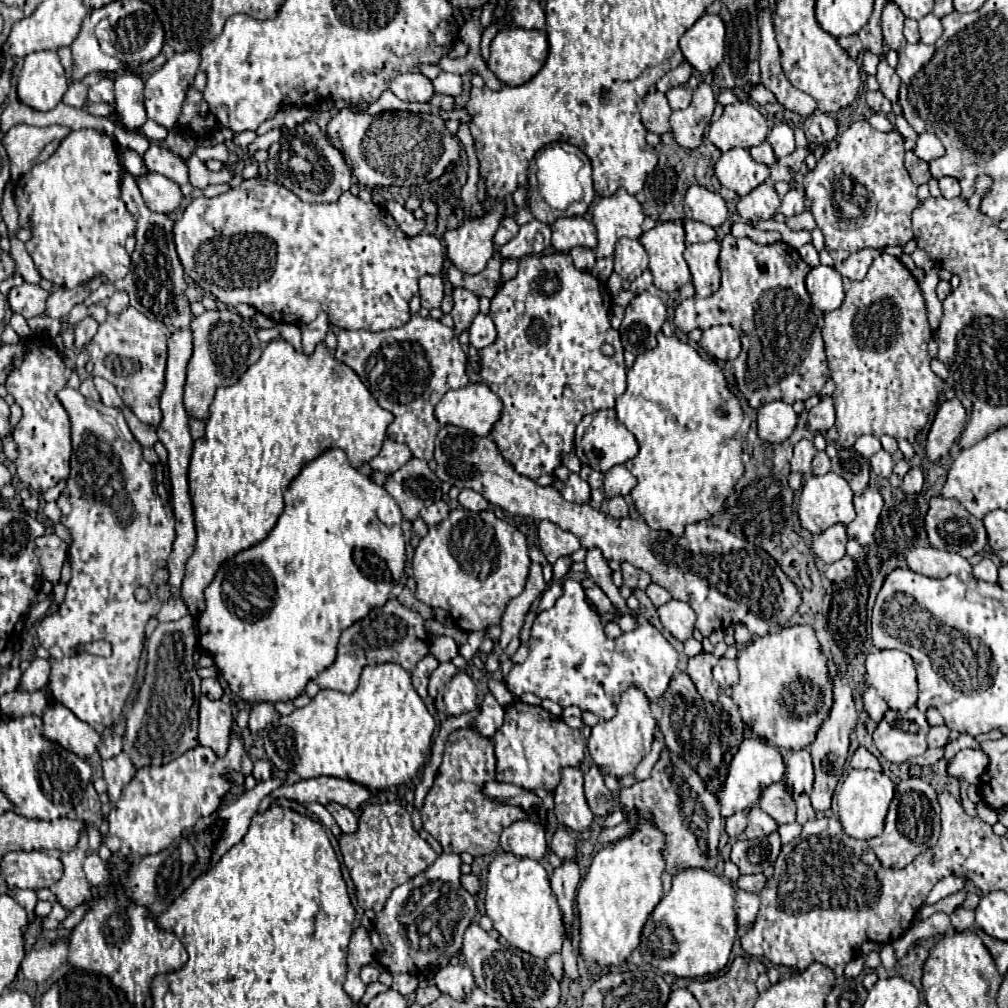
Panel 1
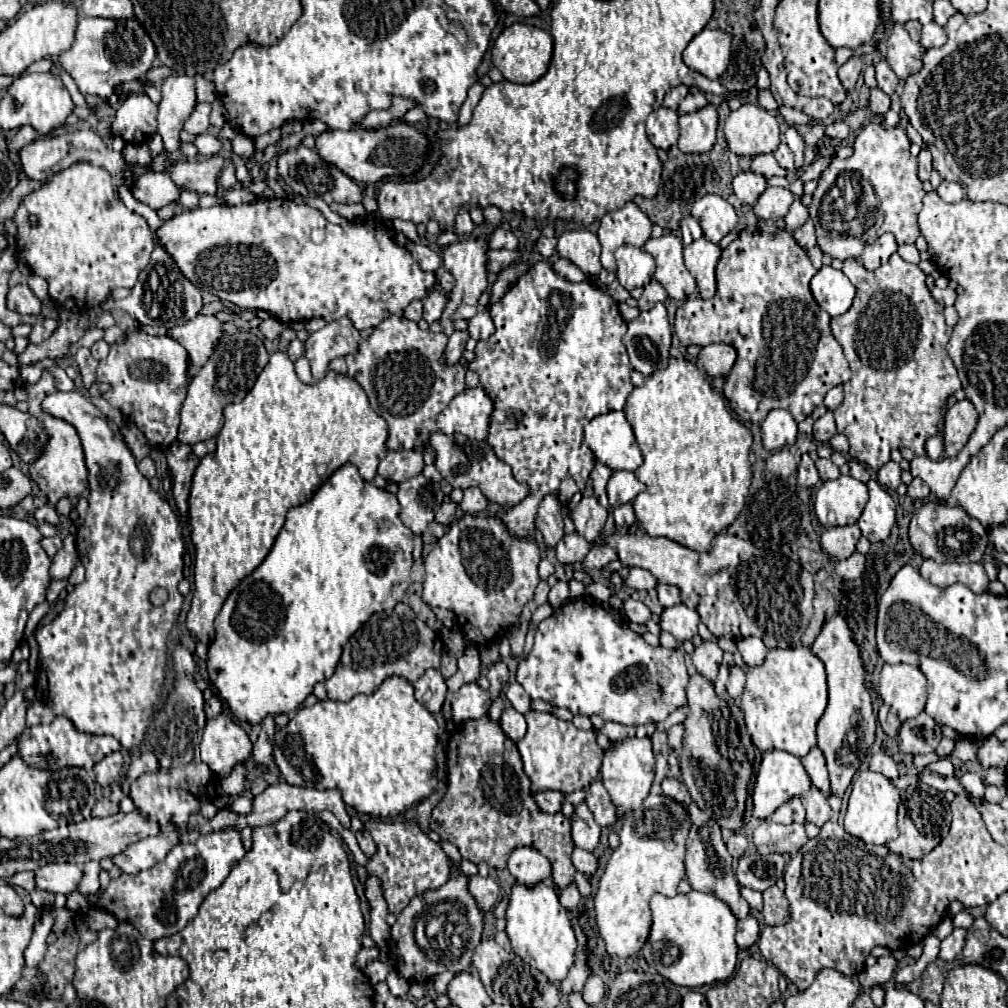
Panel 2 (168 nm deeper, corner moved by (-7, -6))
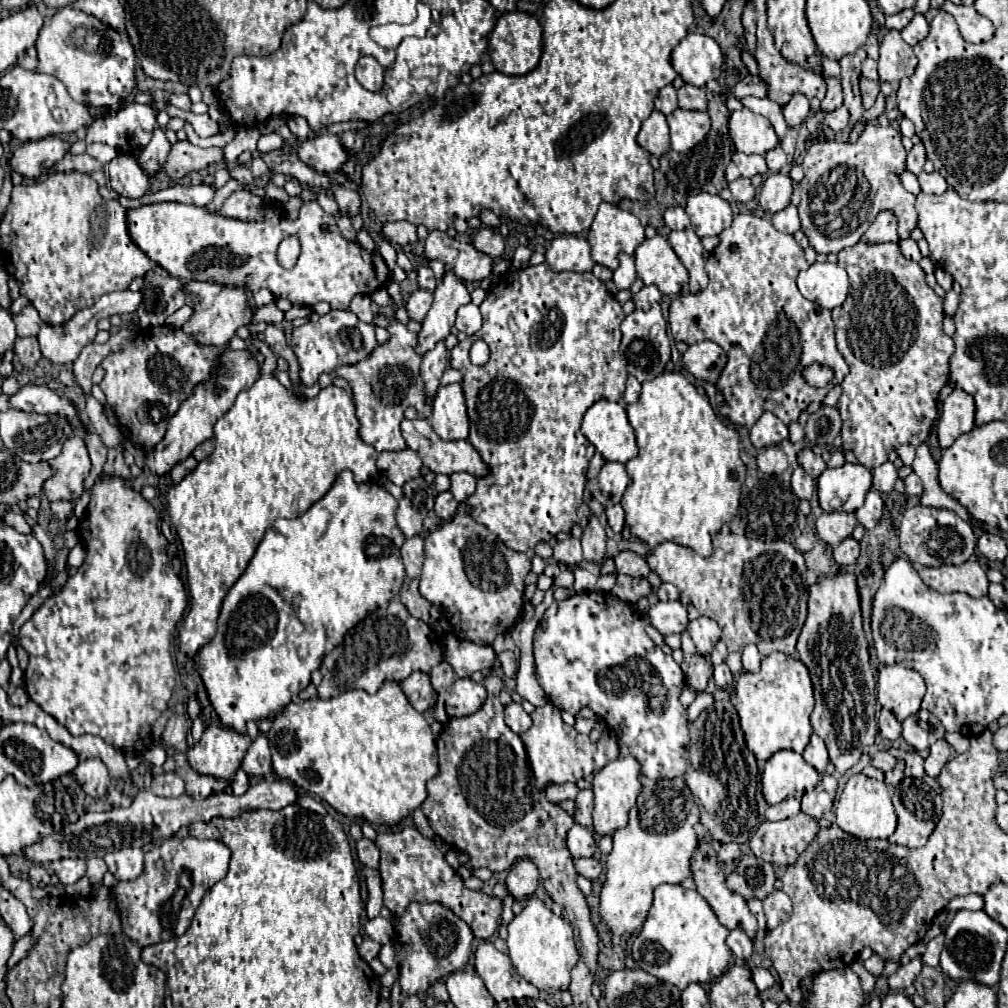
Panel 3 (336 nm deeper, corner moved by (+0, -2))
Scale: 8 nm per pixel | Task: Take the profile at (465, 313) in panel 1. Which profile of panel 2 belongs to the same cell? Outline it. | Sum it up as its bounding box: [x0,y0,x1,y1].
[444,330,470,364]

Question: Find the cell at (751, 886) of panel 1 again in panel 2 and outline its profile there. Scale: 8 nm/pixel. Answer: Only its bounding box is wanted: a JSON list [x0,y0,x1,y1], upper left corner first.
[762,886,788,926]

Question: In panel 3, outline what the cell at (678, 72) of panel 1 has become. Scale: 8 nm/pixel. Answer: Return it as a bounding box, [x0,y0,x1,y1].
[655,84,677,116]

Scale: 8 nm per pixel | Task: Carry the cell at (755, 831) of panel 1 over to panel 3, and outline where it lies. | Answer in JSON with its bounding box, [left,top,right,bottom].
[751,812,819,866]

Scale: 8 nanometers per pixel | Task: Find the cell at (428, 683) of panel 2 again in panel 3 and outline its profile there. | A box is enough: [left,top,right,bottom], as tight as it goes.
[401,672,433,712]

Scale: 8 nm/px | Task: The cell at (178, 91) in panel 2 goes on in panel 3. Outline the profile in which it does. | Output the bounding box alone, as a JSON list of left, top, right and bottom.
[139,128,171,176]

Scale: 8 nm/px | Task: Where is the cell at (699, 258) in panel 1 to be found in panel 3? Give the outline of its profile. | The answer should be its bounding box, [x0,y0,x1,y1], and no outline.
[667,228,707,292]

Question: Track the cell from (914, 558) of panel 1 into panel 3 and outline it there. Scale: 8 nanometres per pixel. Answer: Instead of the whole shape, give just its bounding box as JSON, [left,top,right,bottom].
[917,560,989,598]

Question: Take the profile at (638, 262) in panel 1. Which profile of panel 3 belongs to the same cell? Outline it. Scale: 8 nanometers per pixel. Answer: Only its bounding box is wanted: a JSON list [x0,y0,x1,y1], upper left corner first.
[613,254,635,290]

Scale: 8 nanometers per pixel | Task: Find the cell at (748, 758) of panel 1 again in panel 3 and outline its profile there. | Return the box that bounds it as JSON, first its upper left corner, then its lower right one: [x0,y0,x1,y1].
[763,750,821,804]

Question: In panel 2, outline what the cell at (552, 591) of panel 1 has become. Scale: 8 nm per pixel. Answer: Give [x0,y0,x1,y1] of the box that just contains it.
[585,582,614,603]

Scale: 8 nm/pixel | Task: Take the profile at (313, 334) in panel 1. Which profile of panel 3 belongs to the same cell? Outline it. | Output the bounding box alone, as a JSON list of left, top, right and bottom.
[291,310,375,386]

